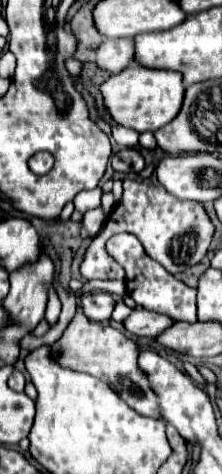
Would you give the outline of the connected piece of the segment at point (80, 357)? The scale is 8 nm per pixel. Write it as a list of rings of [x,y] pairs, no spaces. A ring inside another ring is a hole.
[[[77,305],[75,317],[69,321],[69,325],[63,331],[61,339],[53,347],[61,349],[61,365],[65,365],[69,369],[75,369],[75,371],[81,371],[81,373],[89,373],[97,379],[105,377],[107,383],[111,385],[111,389],[123,401],[127,401],[133,411],[137,411],[139,415],[151,417],[151,419],[163,419],[157,395],[151,389],[151,383],[149,383],[147,375],[137,365],[141,349],[133,339],[121,335],[119,329],[115,329],[111,325],[101,325],[101,323],[89,321],[83,315],[81,307]],[[77,327],[79,327],[79,341],[77,341]]]

